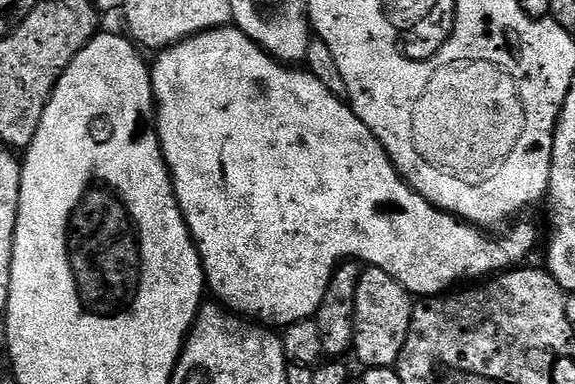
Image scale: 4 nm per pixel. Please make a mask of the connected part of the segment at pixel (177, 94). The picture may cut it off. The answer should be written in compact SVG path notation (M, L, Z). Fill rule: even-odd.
M233 24L222 25L219 29L206 29L182 41L161 50L152 61L150 78L154 88L156 106L156 124L158 138L162 144L162 154L166 165L170 168L170 178L174 184L174 194L180 203L180 211L186 220L194 246L202 260L202 274L206 277L209 292L214 292L219 302L227 309L267 327L285 327L297 321L308 321L313 318L320 307L320 299L324 299L324 291L328 291L328 283L334 274L334 268L347 259L357 259L367 266L383 269L405 287L406 292L415 298L436 297L447 292L459 283L470 283L475 279L486 279L505 270L515 268L534 249L538 241L538 233L530 225L511 224L506 237L489 237L489 232L469 221L459 219L453 213L437 209L428 199L424 199L398 173L398 168L384 151L384 147L364 127L364 123L351 111L343 98L337 97L316 75L305 68L291 67L268 56L255 41L248 39L244 31Z

